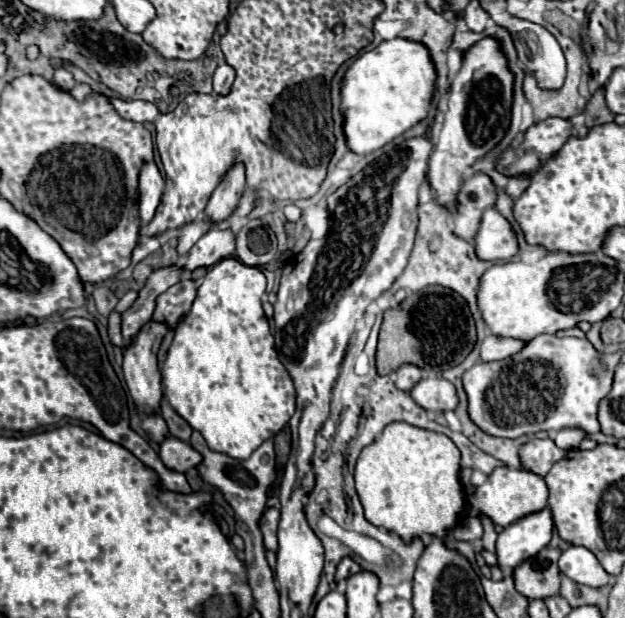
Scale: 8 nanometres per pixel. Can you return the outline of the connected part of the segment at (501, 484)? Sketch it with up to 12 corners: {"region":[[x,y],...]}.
{"region":[[496,467],[468,515],[506,527],[548,505],[540,475]]}

